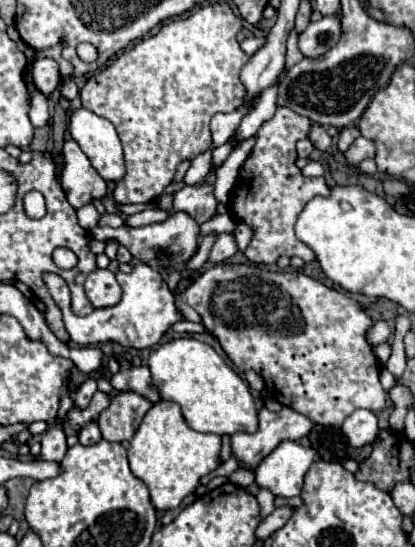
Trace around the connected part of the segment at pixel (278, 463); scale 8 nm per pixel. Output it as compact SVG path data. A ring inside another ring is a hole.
M283 440L255 468L255 482L257 486L269 488L275 496L299 496L303 476L317 458L315 448Z

